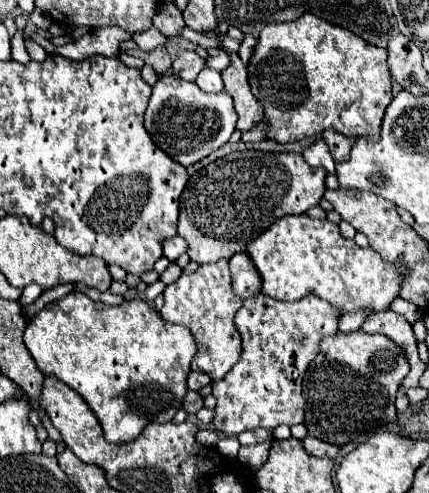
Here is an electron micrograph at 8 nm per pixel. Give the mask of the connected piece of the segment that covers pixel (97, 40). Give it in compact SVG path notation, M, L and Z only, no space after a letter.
M99 28L93 32L87 32L81 40L73 42L73 44L65 44L65 46L55 46L51 44L51 40L43 38L41 34L31 36L37 44L41 44L47 54L59 54L65 56L69 60L83 60L89 58L93 54L101 54L101 56L117 56L119 54L119 44L127 38L131 38L129 32L125 32L123 28Z

